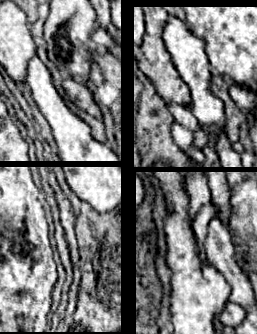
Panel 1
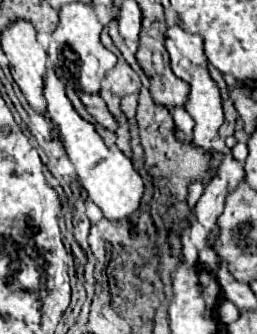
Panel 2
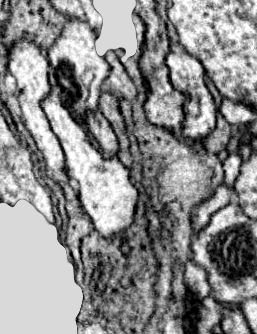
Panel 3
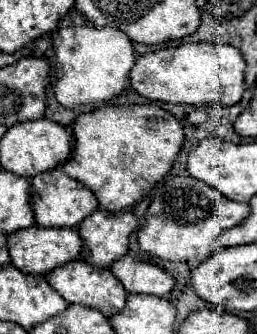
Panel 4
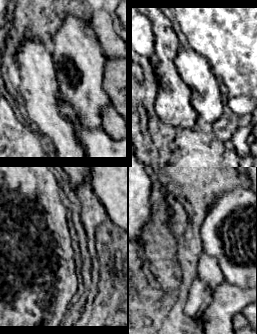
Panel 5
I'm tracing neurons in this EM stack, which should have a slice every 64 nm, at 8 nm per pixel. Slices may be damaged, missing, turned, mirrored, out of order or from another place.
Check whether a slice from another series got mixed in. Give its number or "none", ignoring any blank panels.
4

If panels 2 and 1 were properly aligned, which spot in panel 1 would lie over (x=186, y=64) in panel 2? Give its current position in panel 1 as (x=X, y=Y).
(x=191, y=70)

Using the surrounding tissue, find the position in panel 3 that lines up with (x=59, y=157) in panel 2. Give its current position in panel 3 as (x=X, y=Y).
(x=50, y=164)

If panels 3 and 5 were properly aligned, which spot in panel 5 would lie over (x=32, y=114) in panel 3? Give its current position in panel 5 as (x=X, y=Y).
(x=35, y=98)

